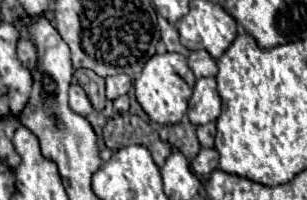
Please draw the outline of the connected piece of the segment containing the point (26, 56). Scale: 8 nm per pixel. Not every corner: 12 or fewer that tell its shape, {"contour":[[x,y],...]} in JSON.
{"contour":[[21,38],[17,56],[25,66],[37,64],[33,40]]}

